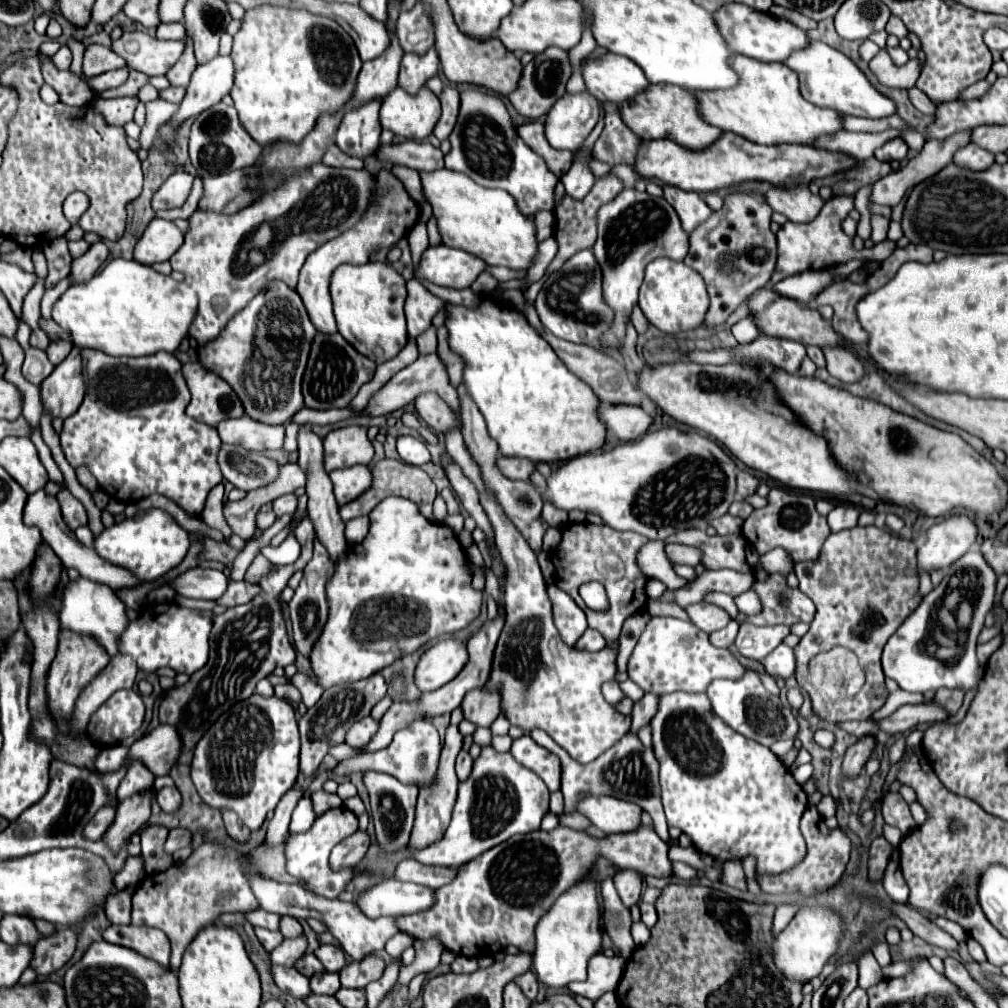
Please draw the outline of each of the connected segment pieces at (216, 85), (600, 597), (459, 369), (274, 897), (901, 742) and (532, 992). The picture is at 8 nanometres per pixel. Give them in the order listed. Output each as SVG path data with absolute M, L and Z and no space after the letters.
M217 56L215 60L211 60L211 62L203 64L203 66L197 66L195 72L193 72L193 76L191 76L191 82L189 82L189 86L187 86L187 90L185 90L185 98L183 98L181 104L179 104L179 110L177 110L163 126L159 126L159 130L157 130L159 140L161 140L165 146L169 146L169 148L175 146L175 144L177 144L177 130L181 128L181 124L183 124L185 120L189 120L189 118L199 116L201 112L209 110L209 108L215 106L217 102L221 102L221 98L223 98L225 94L229 94L231 86L233 86L233 62L231 62L229 56Z
M599 582L583 584L583 586L579 588L579 594L581 594L581 598L585 600L585 604L607 604L605 590L603 590L603 586L599 586Z
M441 326L437 330L437 336L439 336L439 348L437 348L437 354L441 356L441 360L447 364L447 372L449 372L449 378L451 378L451 384L453 386L459 386L461 378L463 378L463 358L459 354L453 354L451 348L449 348L449 334L447 334L447 328Z
M261 876L251 878L251 888L261 904L263 910L267 912L275 912L279 916L289 914L293 918L319 918L321 922L325 922L329 926L329 932L339 940L341 948L353 958L353 960L363 960L365 954L371 954L379 948L385 946L385 942L397 934L397 918L389 916L389 918L377 918L371 920L367 918L357 904L351 902L341 902L341 900L327 900L327 898L319 898L317 894L305 890L303 886L295 886L295 884L279 884L279 882L271 882L265 880Z
M904 737L898 739L889 749L889 765L896 764L903 756L906 748Z
M525 972L519 976L519 986L523 988L523 992L527 994L529 1000L535 1000L537 998L537 992L539 992L539 982L535 978L533 972Z

